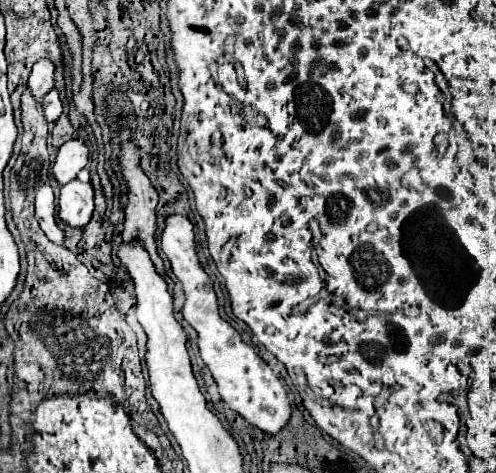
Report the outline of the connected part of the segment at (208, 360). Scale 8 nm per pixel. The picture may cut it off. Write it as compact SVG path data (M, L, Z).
M173 214L167 218L163 236L161 236L161 250L171 262L171 268L185 290L185 306L183 306L183 318L197 330L199 334L199 354L213 374L219 394L223 402L239 412L251 426L267 432L267 434L279 434L285 424L291 418L291 400L281 384L281 380L275 376L271 366L249 346L241 340L239 332L231 328L221 316L217 308L217 296L213 290L213 280L203 270L201 260L197 256L197 242L195 242L195 230L189 218Z

